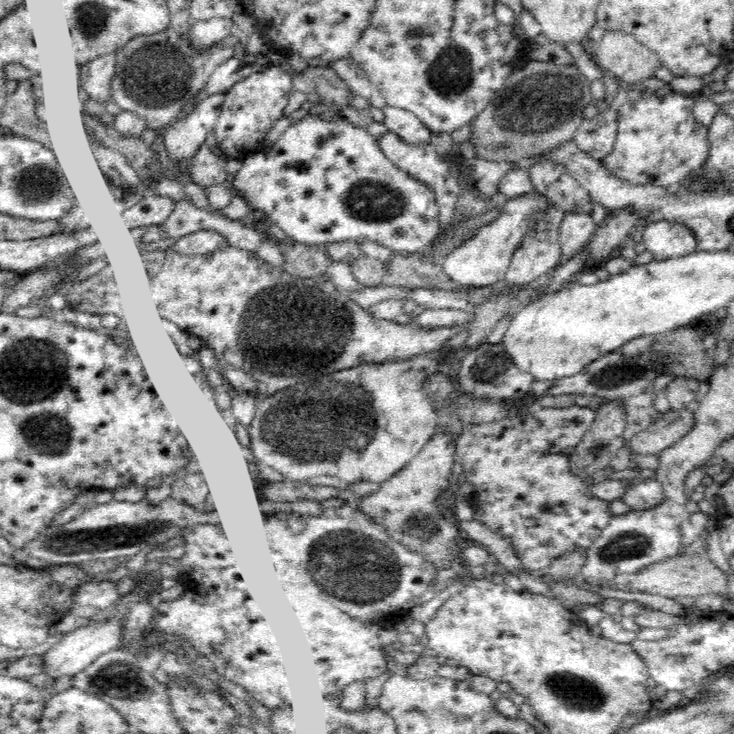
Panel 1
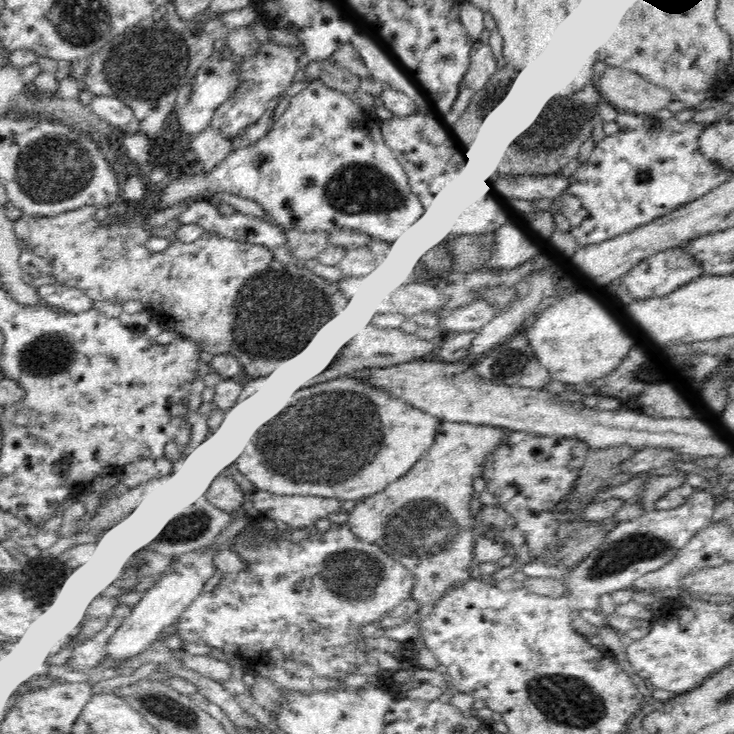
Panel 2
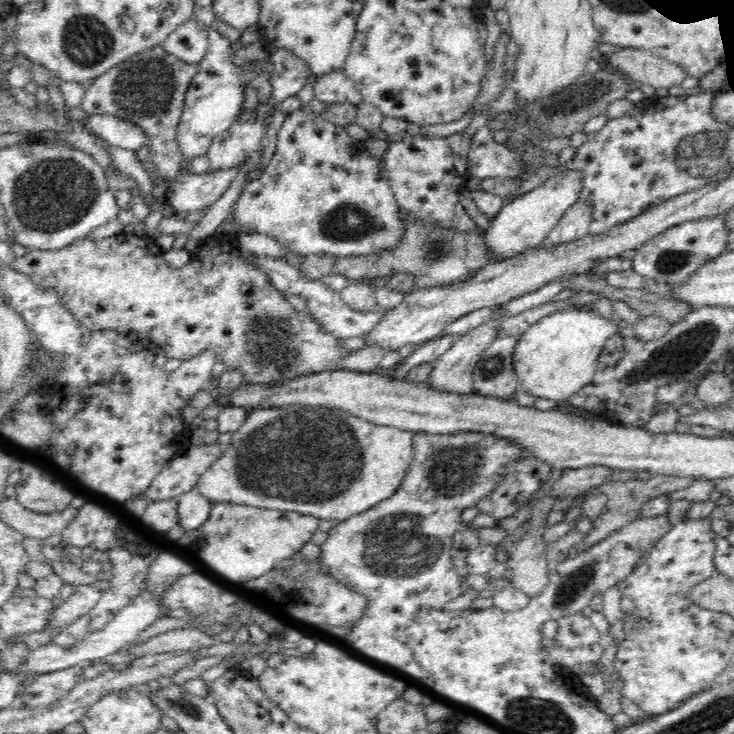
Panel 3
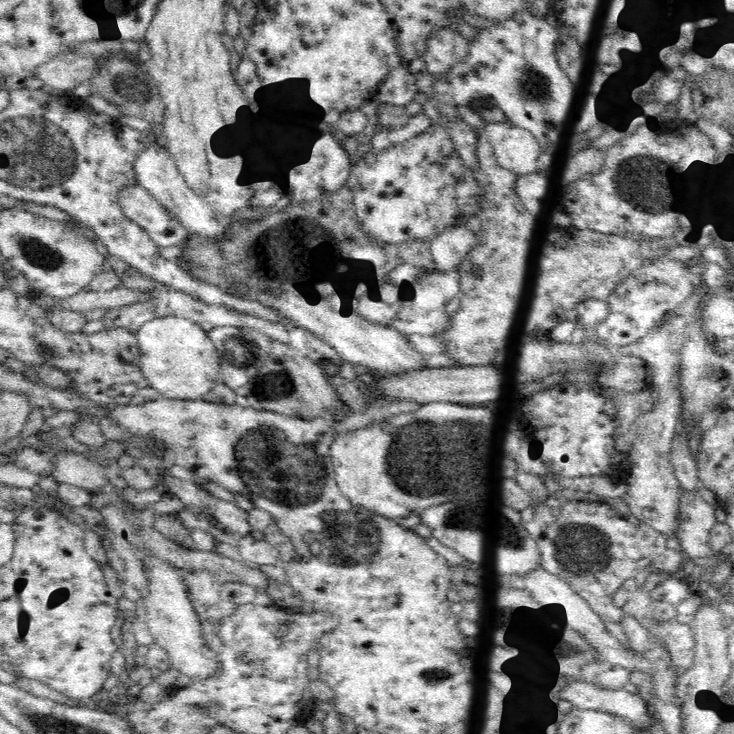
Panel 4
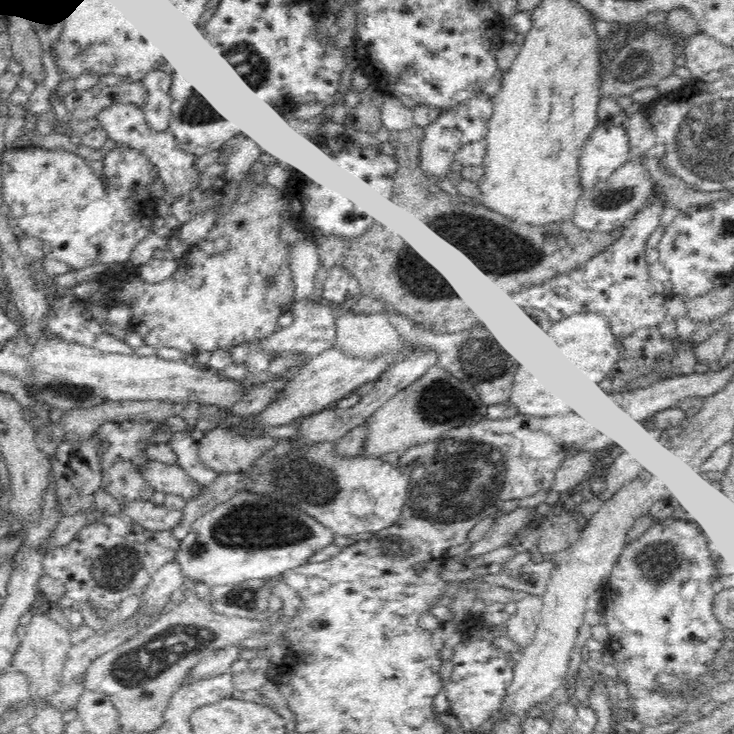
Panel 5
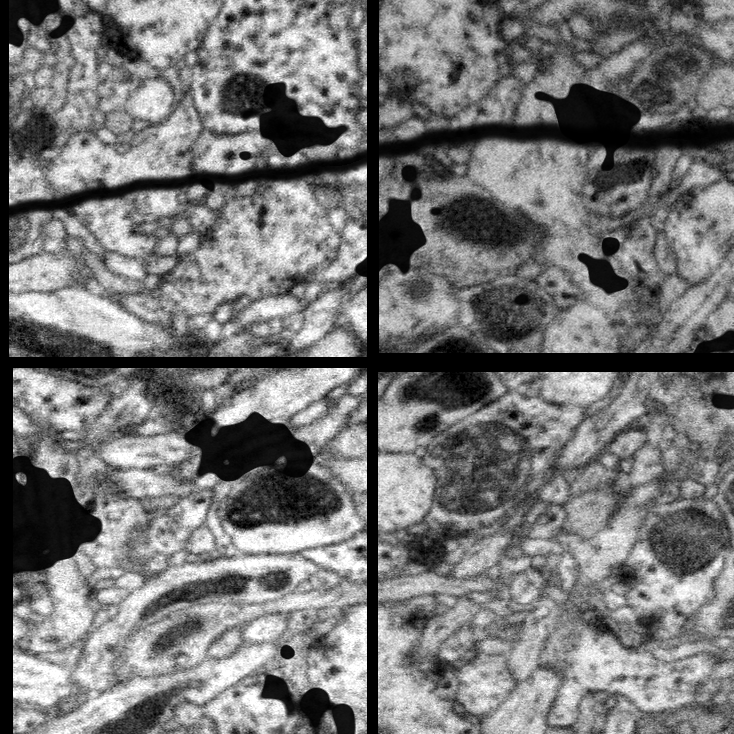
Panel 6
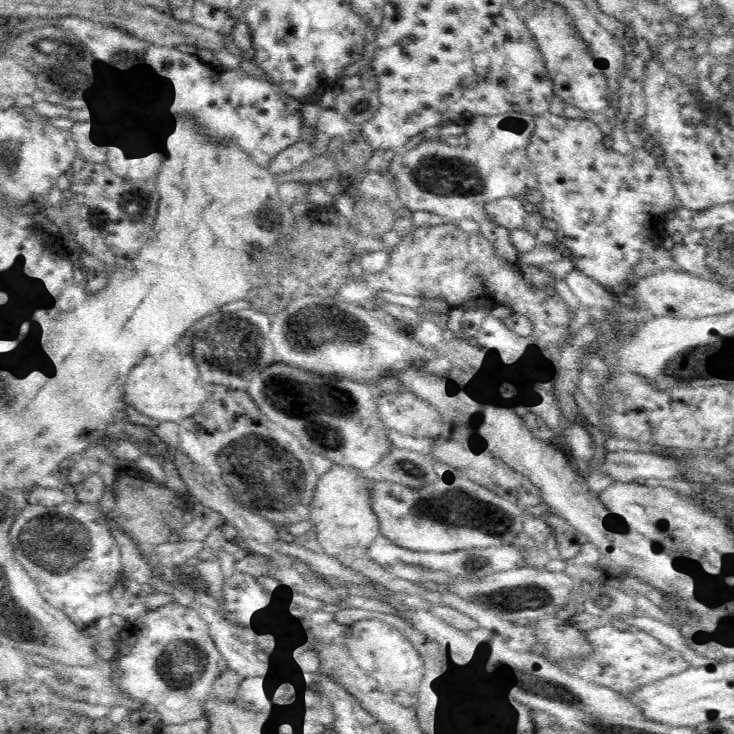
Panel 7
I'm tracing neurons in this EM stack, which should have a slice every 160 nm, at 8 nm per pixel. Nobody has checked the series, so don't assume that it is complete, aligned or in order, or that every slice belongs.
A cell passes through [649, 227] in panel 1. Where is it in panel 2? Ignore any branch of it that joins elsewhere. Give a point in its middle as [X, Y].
[664, 273]

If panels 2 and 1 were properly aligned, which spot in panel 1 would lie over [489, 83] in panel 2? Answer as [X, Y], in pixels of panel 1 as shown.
[521, 82]

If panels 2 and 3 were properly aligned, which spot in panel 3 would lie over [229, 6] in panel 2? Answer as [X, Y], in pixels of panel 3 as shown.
[217, 34]

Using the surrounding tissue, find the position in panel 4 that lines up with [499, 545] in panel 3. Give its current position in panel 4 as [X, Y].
[241, 537]

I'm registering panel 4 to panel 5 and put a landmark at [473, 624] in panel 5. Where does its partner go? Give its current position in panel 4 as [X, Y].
[276, 624]

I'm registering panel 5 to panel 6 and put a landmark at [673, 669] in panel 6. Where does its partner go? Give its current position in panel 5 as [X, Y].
[640, 694]

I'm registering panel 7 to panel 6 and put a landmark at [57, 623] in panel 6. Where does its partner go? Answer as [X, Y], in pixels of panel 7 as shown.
[687, 630]

